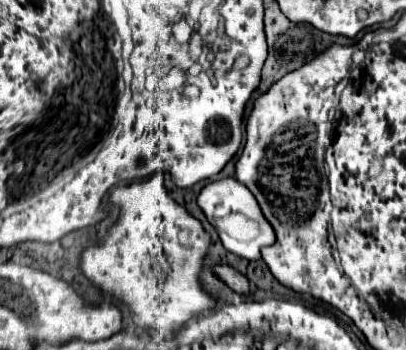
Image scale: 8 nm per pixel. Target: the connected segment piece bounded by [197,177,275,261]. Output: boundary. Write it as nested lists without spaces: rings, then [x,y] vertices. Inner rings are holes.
[[[233,177],[205,185],[197,197],[197,205],[205,213],[207,221],[215,227],[223,247],[237,257],[243,257],[247,261],[261,259],[261,249],[275,243],[273,227],[269,227],[269,223],[261,215],[261,209],[257,207],[251,191],[245,185],[235,183]]]

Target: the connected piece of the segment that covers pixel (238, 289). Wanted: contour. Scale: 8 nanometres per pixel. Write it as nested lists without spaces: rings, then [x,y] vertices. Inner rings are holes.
[[[215,265],[215,267],[211,267],[211,271],[217,279],[221,279],[225,285],[229,285],[229,289],[233,289],[235,293],[247,293],[249,291],[249,281],[239,271],[235,271],[233,267]]]

